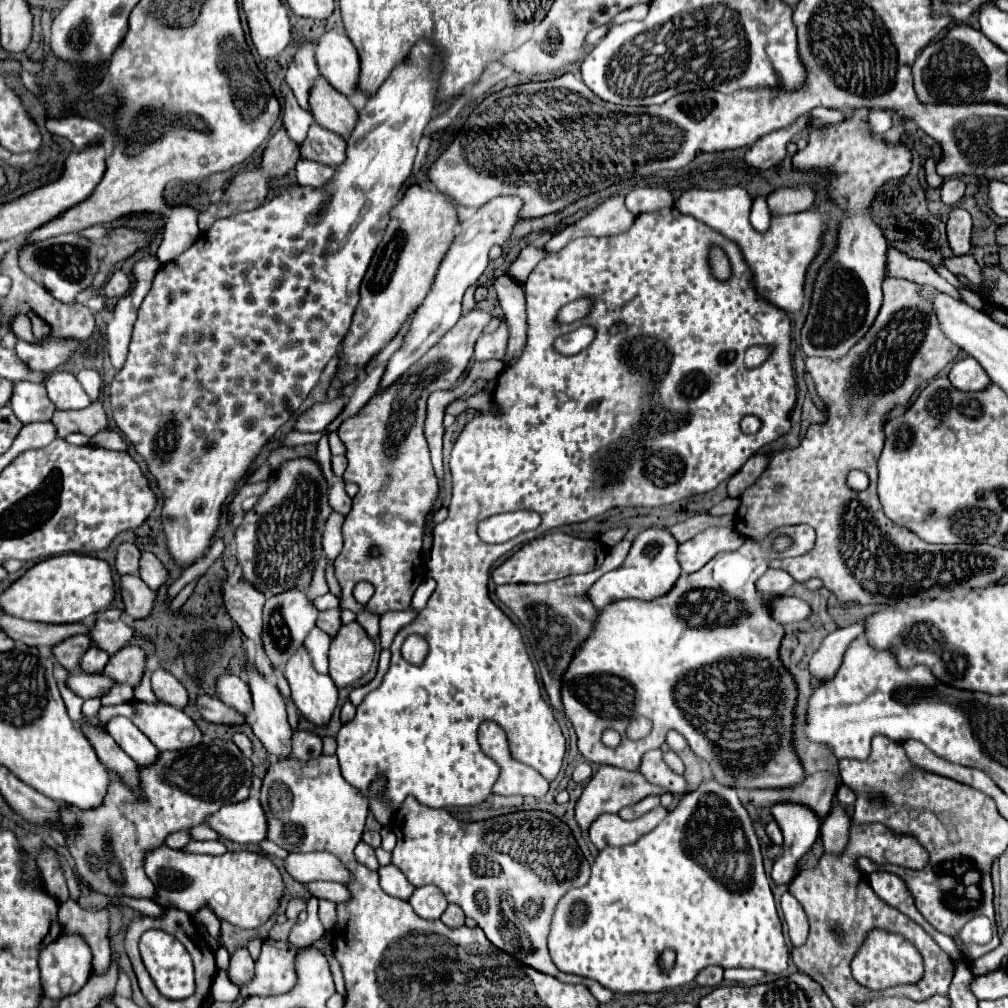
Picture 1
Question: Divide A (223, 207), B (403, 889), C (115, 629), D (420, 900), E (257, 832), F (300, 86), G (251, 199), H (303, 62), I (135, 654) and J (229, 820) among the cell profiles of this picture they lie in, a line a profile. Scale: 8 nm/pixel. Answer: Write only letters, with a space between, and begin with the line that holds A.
A G
B
C
D
E J
F H
I

